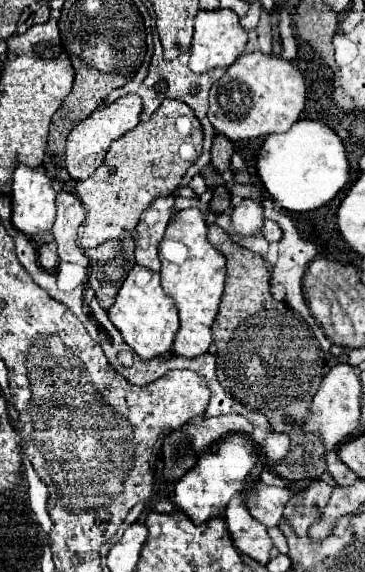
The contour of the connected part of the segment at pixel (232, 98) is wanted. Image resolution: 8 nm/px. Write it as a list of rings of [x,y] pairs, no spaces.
[[[254,51],[232,63],[222,79],[212,85],[208,119],[212,127],[230,141],[246,141],[288,131],[290,125],[300,119],[304,107],[306,83],[302,73],[290,61]]]

